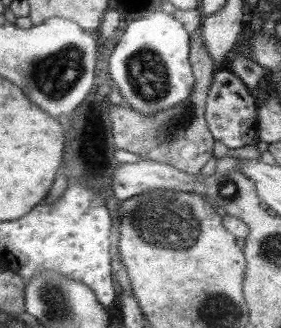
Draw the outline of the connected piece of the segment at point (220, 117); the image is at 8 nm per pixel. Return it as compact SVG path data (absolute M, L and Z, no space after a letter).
M218 69L215 71L206 99L204 113L209 131L213 139L221 141L229 149L239 149L245 145L253 145L258 141L257 106L251 91L233 71Z

